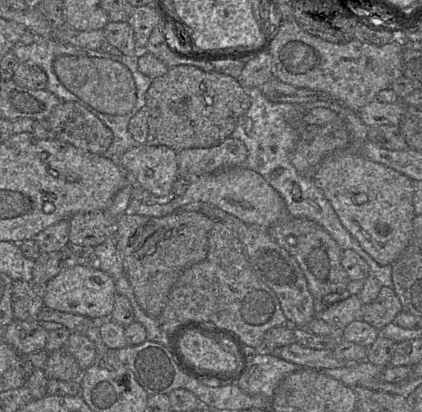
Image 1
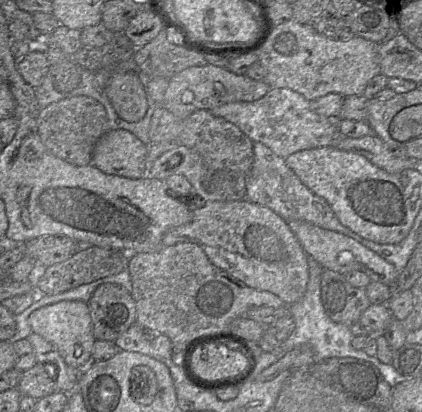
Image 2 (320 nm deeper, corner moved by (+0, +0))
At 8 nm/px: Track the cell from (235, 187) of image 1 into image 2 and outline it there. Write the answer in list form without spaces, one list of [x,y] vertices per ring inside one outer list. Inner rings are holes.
[[[290,221],[287,223],[308,257],[315,260],[323,269],[330,269],[341,274],[359,270],[366,273],[371,281],[382,282],[389,286],[395,283],[399,275],[395,266],[353,238],[305,221]]]

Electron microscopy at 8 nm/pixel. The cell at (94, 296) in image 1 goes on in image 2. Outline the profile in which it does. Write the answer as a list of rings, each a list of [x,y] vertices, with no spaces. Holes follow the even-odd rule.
[[[63,300],[43,306],[30,315],[29,324],[32,332],[50,342],[65,362],[74,369],[83,371],[93,361],[92,351],[96,339],[92,331],[88,303]]]

